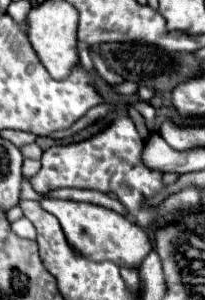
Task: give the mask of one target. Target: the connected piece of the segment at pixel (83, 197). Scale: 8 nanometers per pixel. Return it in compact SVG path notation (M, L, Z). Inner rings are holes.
M57 189L53 191L49 197L57 197L57 199L75 199L75 201L87 201L87 203L97 203L97 205L103 205L103 207L109 207L125 217L129 217L127 209L123 209L123 205L119 203L119 199L113 199L109 195L103 195L99 191L81 191L81 189Z

